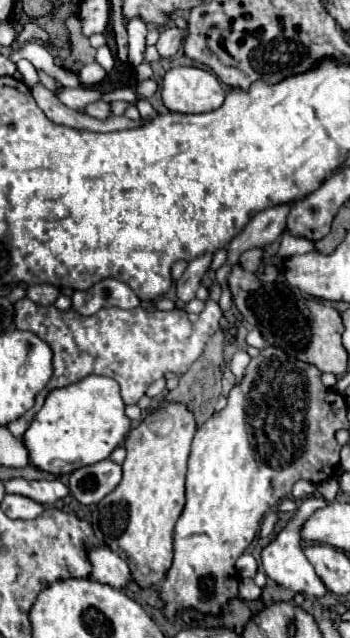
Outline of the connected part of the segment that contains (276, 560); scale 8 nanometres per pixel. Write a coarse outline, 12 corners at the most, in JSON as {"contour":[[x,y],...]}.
{"contour":[[307,497],[261,551],[275,583],[323,597],[327,587],[301,551],[301,525],[327,505]]}

